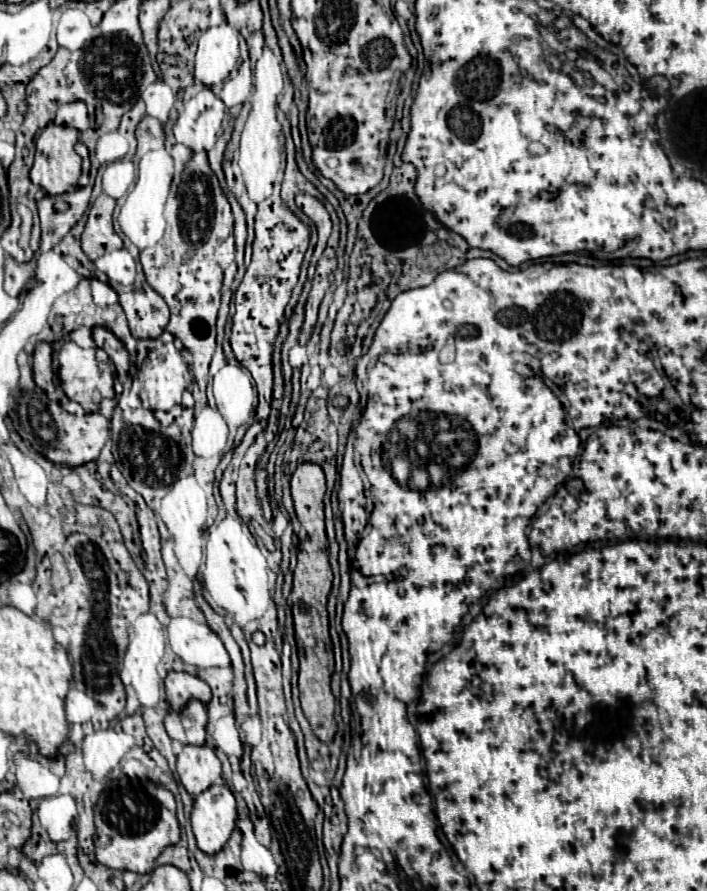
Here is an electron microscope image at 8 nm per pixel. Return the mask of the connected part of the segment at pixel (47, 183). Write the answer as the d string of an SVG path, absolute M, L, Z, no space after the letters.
M50 123L46 129L42 129L36 137L36 157L34 157L34 165L30 169L32 183L40 185L50 195L60 195L60 193L74 189L78 185L80 165L82 165L80 155L74 151L76 141L78 141L78 131L68 125Z

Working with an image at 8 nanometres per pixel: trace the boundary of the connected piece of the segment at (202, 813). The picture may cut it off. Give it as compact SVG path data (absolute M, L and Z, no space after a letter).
M212 785L200 793L192 805L192 831L204 853L216 853L224 847L236 827L236 801L226 785Z

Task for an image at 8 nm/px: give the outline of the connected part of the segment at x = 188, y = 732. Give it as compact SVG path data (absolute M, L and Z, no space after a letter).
M192 699L180 711L170 709L164 717L164 727L174 741L202 745L206 739L206 705Z

